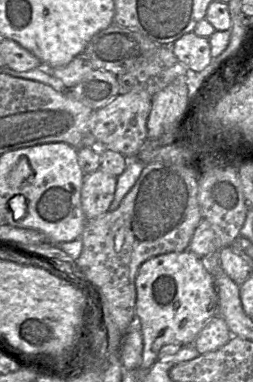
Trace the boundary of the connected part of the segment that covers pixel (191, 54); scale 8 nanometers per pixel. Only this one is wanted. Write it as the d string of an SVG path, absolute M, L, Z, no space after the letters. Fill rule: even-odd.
M186 33L172 44L175 56L189 70L200 72L211 62L211 47L209 38Z

